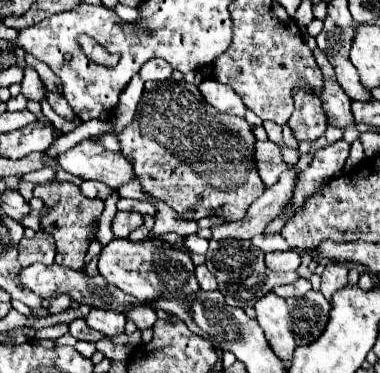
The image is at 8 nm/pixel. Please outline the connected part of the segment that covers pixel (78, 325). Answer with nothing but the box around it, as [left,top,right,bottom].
[70,318,105,342]

